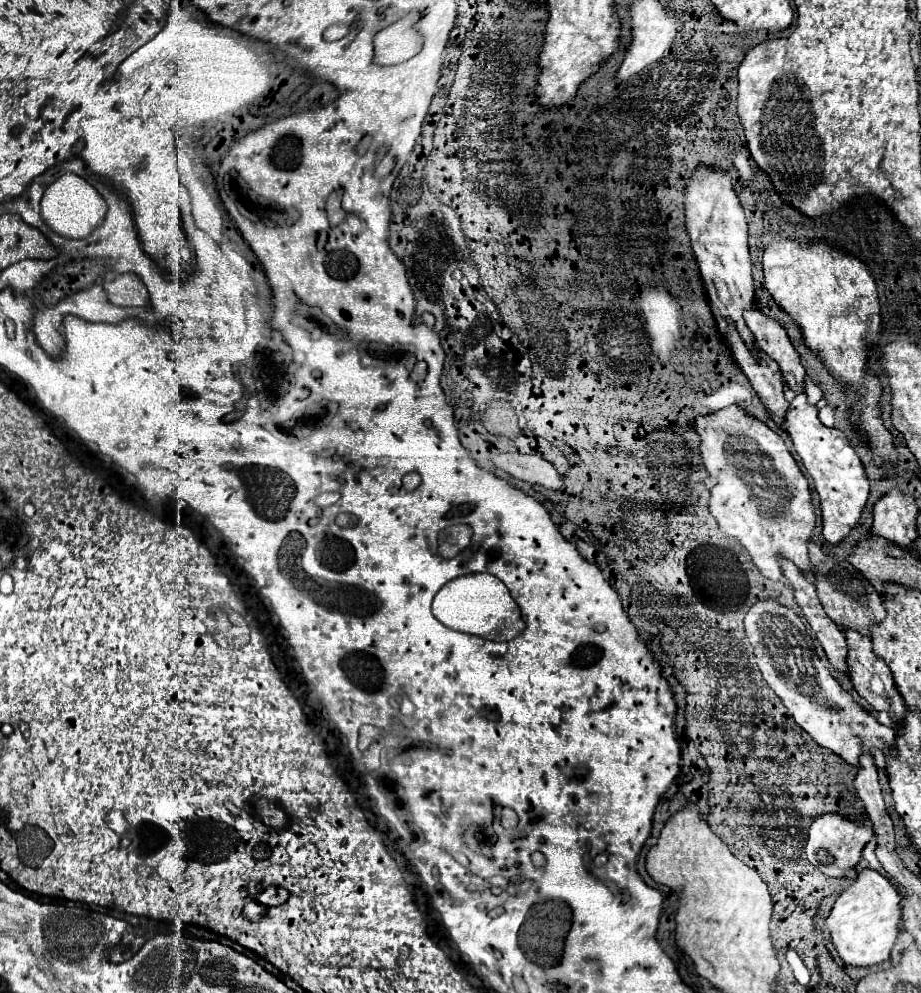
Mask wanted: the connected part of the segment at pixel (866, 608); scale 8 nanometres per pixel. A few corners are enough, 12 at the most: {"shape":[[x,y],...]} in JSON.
{"shape":[[809,543],[829,619],[871,637],[883,599],[847,561]]}

